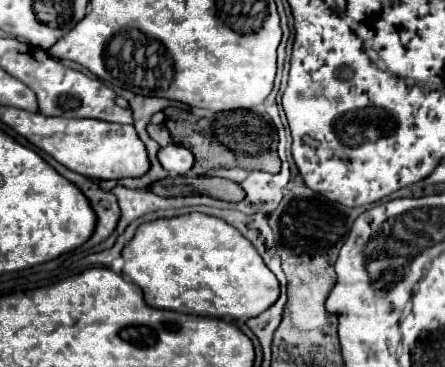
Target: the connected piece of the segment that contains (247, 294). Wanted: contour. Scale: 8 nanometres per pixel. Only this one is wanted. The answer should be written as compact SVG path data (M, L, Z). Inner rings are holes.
M189 213L171 219L157 219L139 225L135 237L123 249L123 273L141 287L147 305L155 309L169 309L177 313L191 313L203 317L233 317L249 319L267 311L279 299L279 281L273 271L263 263L253 243L245 239L233 225L219 217Z

